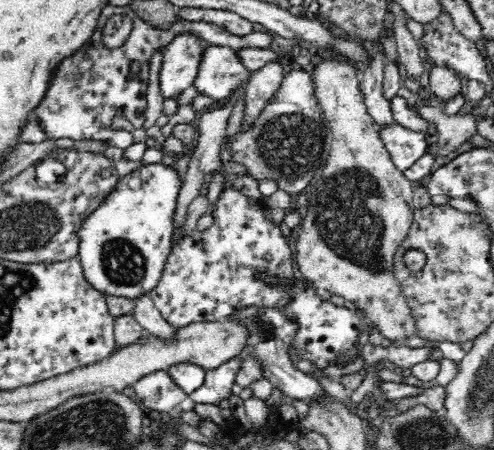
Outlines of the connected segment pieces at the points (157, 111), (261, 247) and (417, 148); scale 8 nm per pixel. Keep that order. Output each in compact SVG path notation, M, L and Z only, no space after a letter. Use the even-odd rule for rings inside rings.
M162 52L152 56L149 63L149 82L145 91L146 110L144 114L143 130L156 125L157 119L163 114L163 94L159 89L158 75L162 64Z
M226 186L219 197L216 208L211 212L213 225L203 232L192 231L187 237L180 239L171 249L171 254L163 268L160 280L150 296L164 320L173 327L186 326L198 322L216 322L225 320L228 314L246 306L275 306L280 309L288 302L288 289L282 285L264 285L254 279L254 272L265 270L279 278L294 278L294 258L286 244L283 225L275 226L264 219L264 207L258 200L248 198L236 190Z
M396 122L390 125L375 124L375 129L398 170L406 170L418 158L427 154L429 146L422 132L408 129Z

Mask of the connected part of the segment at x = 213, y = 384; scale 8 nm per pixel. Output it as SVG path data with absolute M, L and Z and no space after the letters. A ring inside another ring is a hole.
M233 358L218 368L207 370L202 386L187 396L194 404L221 406L232 395L231 389L234 387L234 378L240 368L240 362L240 358Z

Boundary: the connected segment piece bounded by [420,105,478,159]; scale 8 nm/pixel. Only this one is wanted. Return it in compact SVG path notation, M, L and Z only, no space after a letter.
M426 105L420 107L420 115L438 128L432 153L435 159L447 158L453 149L458 149L468 138L477 134L478 121L472 120L471 115L446 115L440 107Z

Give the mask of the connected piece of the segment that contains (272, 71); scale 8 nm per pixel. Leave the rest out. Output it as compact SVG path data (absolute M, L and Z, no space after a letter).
M274 58L252 72L246 83L245 103L246 115L242 124L242 131L246 131L263 112L264 106L270 102L270 98L276 94L283 82L283 76L288 70L282 58Z

